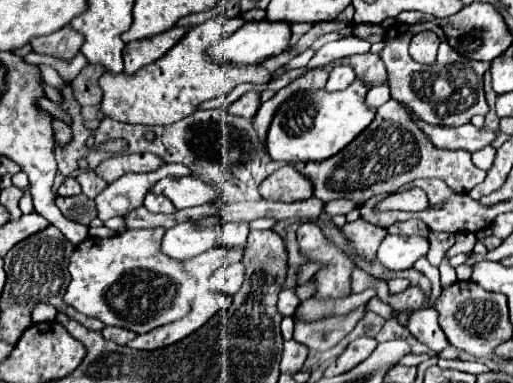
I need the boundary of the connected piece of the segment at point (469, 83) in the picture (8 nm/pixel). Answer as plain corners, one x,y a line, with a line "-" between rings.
422,22
422,24
392,24
386,30
384,36
384,48
380,52
380,58
386,64
388,70
388,80
390,80
390,90
392,98
406,104
416,116
420,116
428,124
440,124
440,126
460,126
470,122
472,116
476,114
486,114
486,100
484,100
484,88
482,88
482,76
490,68
488,62
476,62
460,56
446,38
440,44
440,58
438,64
426,66
418,64
410,58
408,54
408,42
410,36
422,32
422,30
432,30
438,34
442,40
444,34
440,34
438,26
434,22

